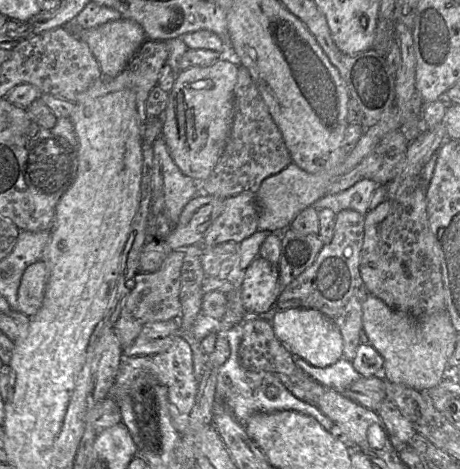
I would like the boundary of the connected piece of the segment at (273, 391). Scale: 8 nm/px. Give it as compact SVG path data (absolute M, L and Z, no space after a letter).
M244 321L226 332L230 345L230 356L217 369L216 398L223 401L233 416L242 424L255 413L297 411L315 418L325 430L329 431L334 423L317 407L295 397L277 376L270 372L250 371L241 365L239 346L243 335L243 326Z

